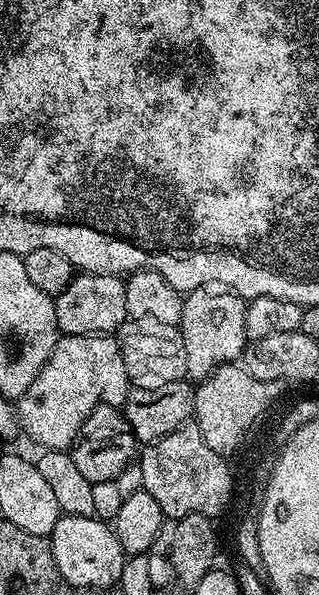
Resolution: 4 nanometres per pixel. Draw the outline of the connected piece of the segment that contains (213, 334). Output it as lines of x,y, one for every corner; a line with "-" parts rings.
205,287
193,289
184,297
178,336
186,347
186,367
193,382
199,383
218,367
231,365
243,358
250,341
246,331
247,310
245,298
231,291
213,291

